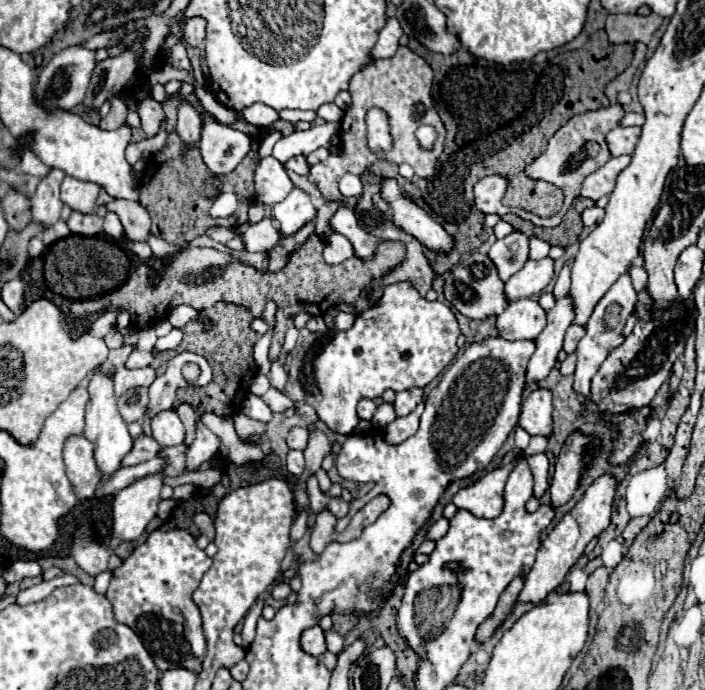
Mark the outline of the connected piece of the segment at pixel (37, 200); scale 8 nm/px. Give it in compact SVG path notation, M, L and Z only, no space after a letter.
M51 169L51 173L41 179L35 195L31 197L31 221L43 225L45 229L59 221L63 207L63 201L59 199L59 185L63 177L63 171Z

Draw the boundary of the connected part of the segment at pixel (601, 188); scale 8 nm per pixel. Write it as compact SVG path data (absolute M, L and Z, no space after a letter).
M621 155L621 157L613 157L609 159L603 167L599 167L597 171L593 171L581 185L581 197L593 199L597 201L603 195L611 195L611 191L615 189L615 179L617 175L631 163L629 155Z

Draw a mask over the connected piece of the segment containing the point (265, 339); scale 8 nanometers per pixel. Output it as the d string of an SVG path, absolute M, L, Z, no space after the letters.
M265 333L255 345L255 363L259 365L259 373L263 375L269 375L269 367L271 367L271 361L267 357L269 343L271 343L271 333Z

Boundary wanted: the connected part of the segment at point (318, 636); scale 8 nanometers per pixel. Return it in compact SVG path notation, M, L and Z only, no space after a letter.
M319 625L307 629L307 631L301 635L301 647L303 647L303 651L307 651L307 653L313 655L313 657L323 655L323 653L327 651L325 631L323 631Z

